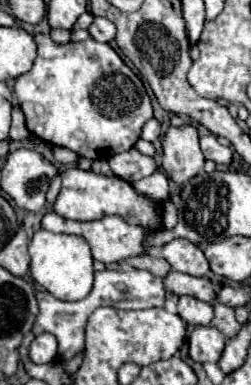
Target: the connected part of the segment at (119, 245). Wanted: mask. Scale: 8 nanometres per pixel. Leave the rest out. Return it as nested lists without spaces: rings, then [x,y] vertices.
[[[48,212],[44,214],[42,218],[42,228],[50,230],[50,232],[62,232],[62,234],[76,234],[76,236],[82,236],[90,248],[92,248],[92,256],[104,264],[112,264],[112,262],[120,262],[120,260],[126,260],[130,256],[138,256],[138,254],[144,254],[144,248],[142,248],[142,240],[144,236],[148,234],[144,228],[140,226],[130,226],[126,224],[122,218],[118,216],[104,216],[100,220],[94,220],[94,222],[74,222],[74,220],[66,220],[62,216],[58,216],[56,212]]]

